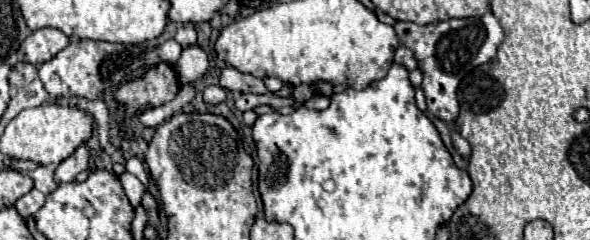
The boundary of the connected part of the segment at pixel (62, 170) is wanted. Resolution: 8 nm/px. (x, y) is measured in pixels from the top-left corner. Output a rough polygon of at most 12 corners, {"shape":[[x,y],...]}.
{"shape":[[80,145],[54,171],[54,181],[70,183],[88,169],[88,149]]}

